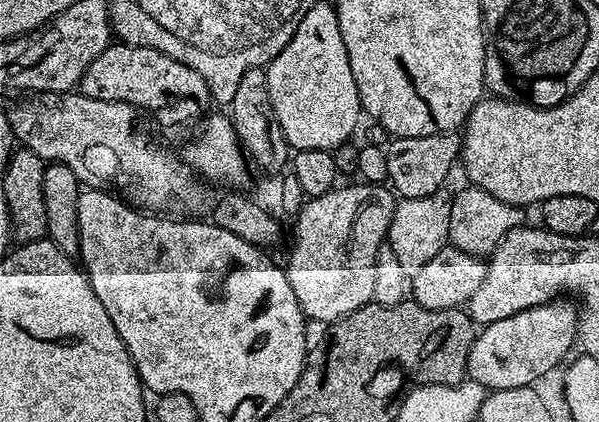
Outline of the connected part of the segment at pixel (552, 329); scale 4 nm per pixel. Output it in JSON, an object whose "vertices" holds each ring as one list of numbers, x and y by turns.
{"vertices":[[550,301,539,305,538,307,532,307,526,311,520,311,515,313,511,317,503,317,503,321,495,321,494,323,486,323,476,332,473,344,471,345,471,353,469,354,469,370,467,372,468,378,480,385,480,387,486,388,489,391,502,391,503,389,515,389,516,387,528,387,530,385,536,384,536,379,541,379,545,374,548,373,552,367,560,368,562,366,561,358,568,353,572,347,575,347,577,343,577,317,579,314,578,308,573,307,569,301]]}

